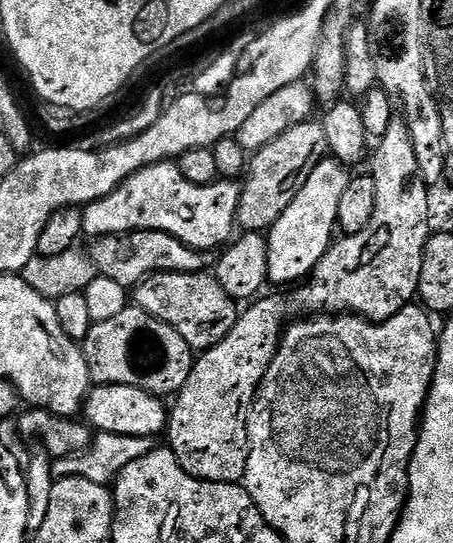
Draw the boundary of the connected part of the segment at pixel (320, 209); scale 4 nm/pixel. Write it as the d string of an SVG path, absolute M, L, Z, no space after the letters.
M318 161L307 183L303 183L299 190L299 195L295 195L291 207L287 207L287 211L283 211L283 215L279 215L277 222L267 230L267 271L272 284L292 286L294 283L304 282L312 274L319 259L323 259L323 255L335 240L339 195L343 195L350 176L350 170L340 161Z

